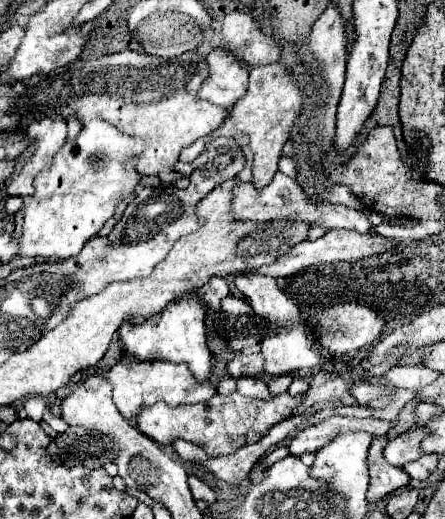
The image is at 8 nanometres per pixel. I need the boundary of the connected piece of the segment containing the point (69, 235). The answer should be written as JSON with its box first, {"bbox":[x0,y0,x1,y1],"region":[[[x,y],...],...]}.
{"bbox":[19,120,143,258],"region":[[[93,120],[81,128],[79,136],[71,142],[67,142],[53,158],[53,162],[41,170],[35,180],[33,188],[35,194],[25,202],[23,206],[23,236],[19,240],[19,256],[43,256],[43,258],[73,258],[81,252],[83,244],[93,238],[103,224],[113,216],[115,206],[133,192],[133,188],[139,184],[139,174],[135,170],[133,160],[129,156],[141,154],[143,146],[141,142],[133,140],[131,136],[125,136],[117,132],[109,122],[105,120]]]}

